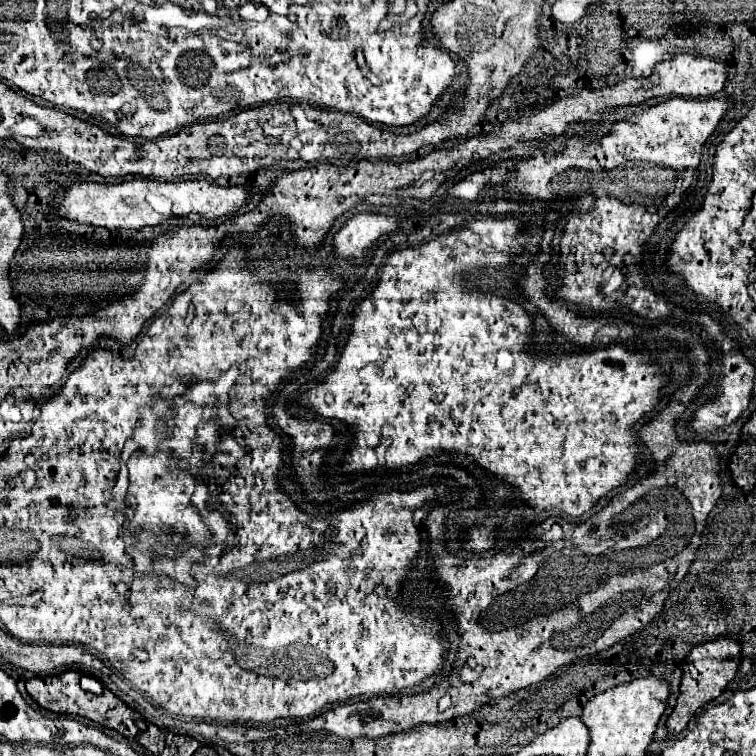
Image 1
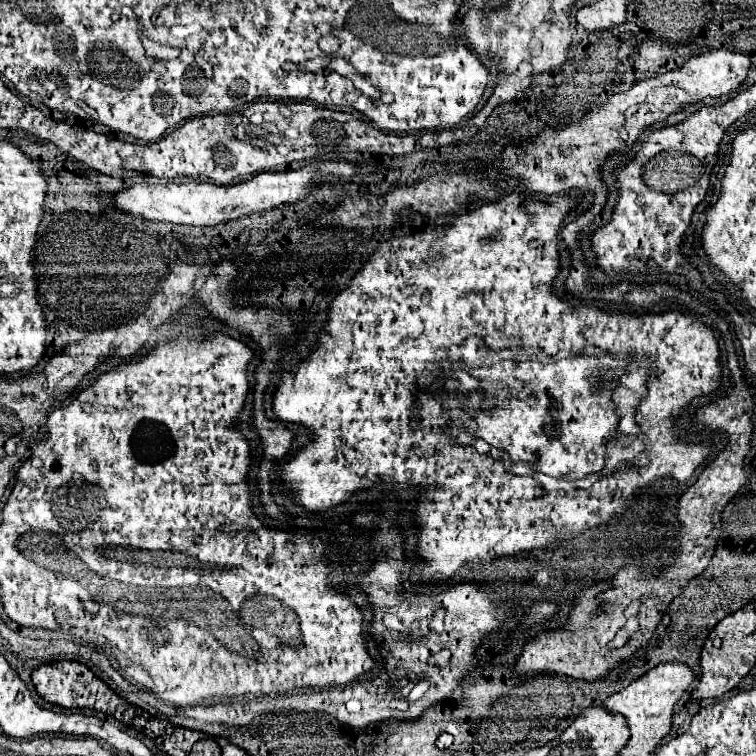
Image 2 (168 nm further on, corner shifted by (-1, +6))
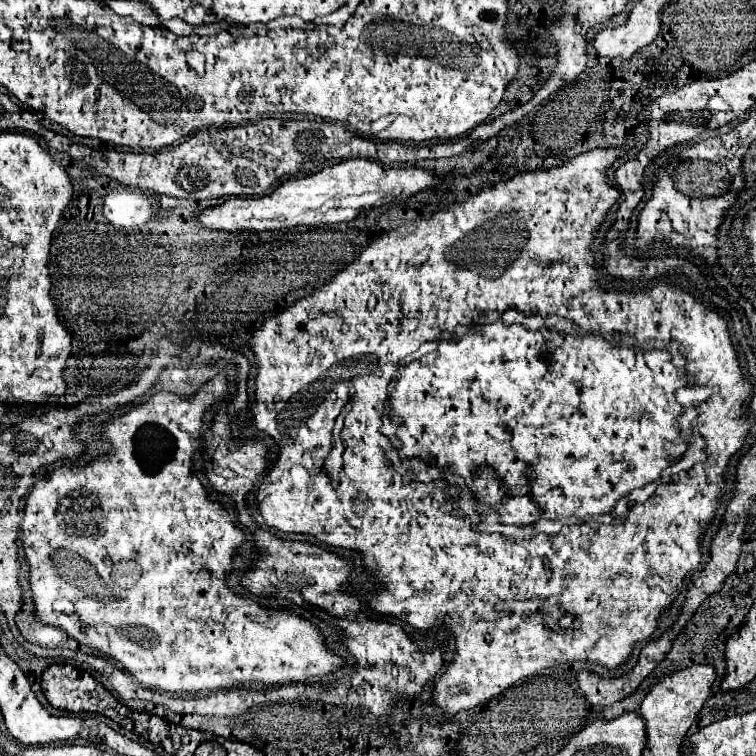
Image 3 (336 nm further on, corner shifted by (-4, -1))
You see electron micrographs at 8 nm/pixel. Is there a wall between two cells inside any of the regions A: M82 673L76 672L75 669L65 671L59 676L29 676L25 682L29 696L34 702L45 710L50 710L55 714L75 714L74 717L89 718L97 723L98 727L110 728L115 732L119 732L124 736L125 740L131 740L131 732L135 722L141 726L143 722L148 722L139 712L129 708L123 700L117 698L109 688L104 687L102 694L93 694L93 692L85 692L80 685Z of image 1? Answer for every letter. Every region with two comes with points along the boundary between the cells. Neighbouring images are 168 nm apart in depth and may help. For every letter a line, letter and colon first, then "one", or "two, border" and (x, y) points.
A: one

